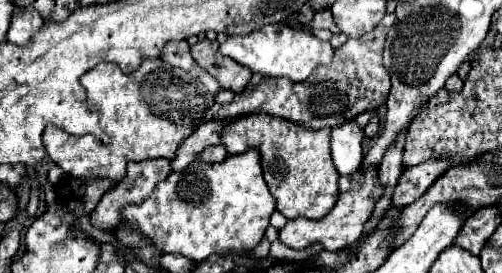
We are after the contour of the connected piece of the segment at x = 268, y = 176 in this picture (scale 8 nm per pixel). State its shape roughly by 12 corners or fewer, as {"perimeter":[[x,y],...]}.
{"perimeter":[[267,114],[223,130],[261,152],[277,210],[319,220],[339,198],[331,128]]}

